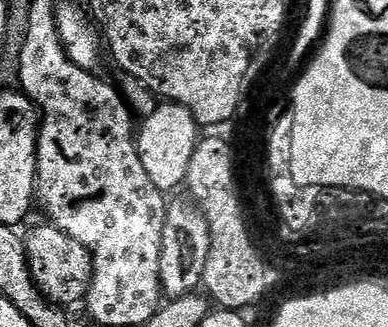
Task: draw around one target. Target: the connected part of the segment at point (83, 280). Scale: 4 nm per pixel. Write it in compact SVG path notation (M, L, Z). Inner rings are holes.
M44 225L35 227L24 239L29 270L33 274L35 286L50 303L69 308L72 302L89 297L89 289L93 283L93 251L59 227Z

